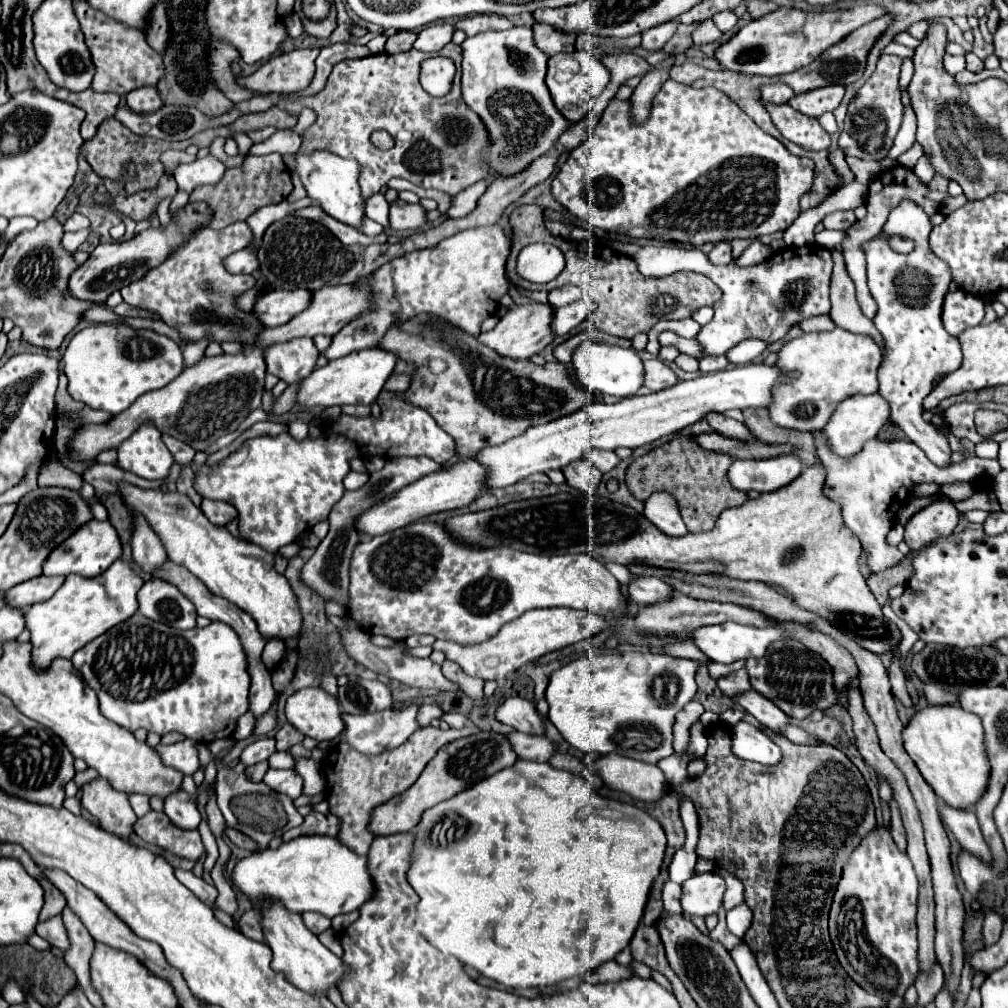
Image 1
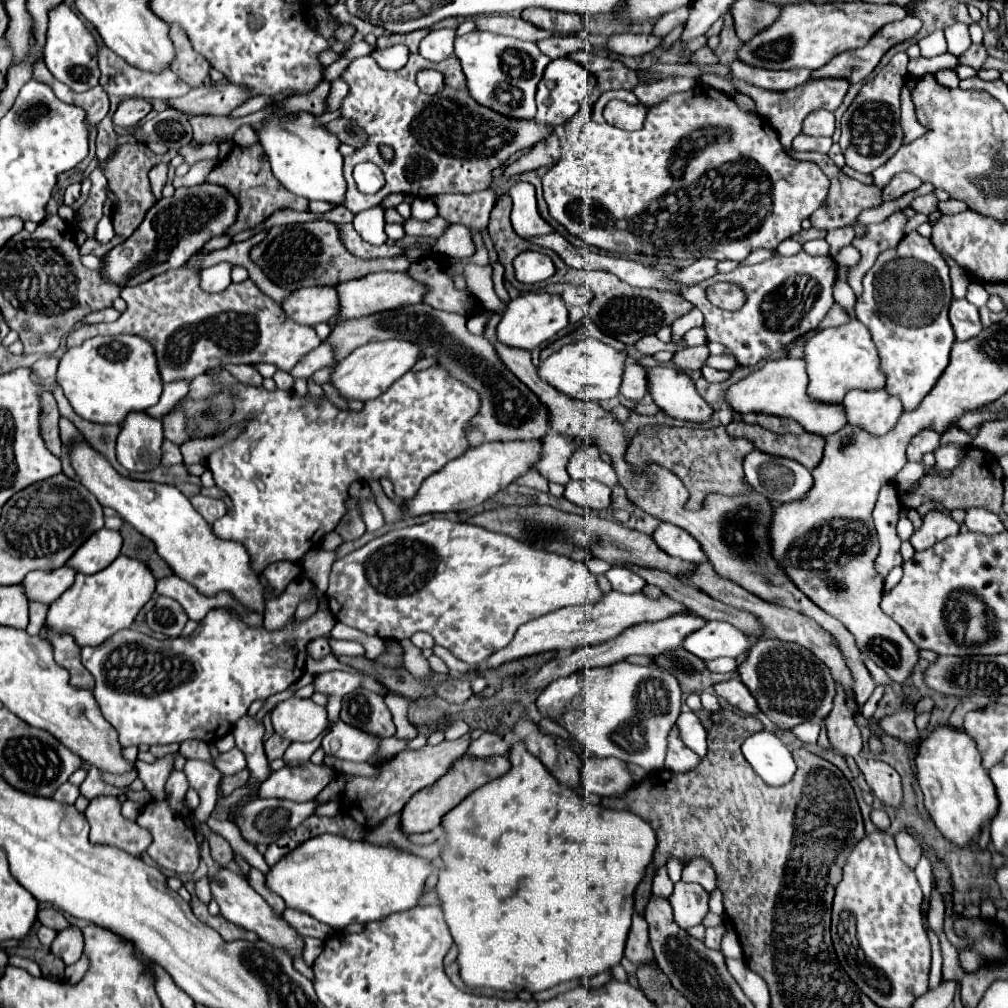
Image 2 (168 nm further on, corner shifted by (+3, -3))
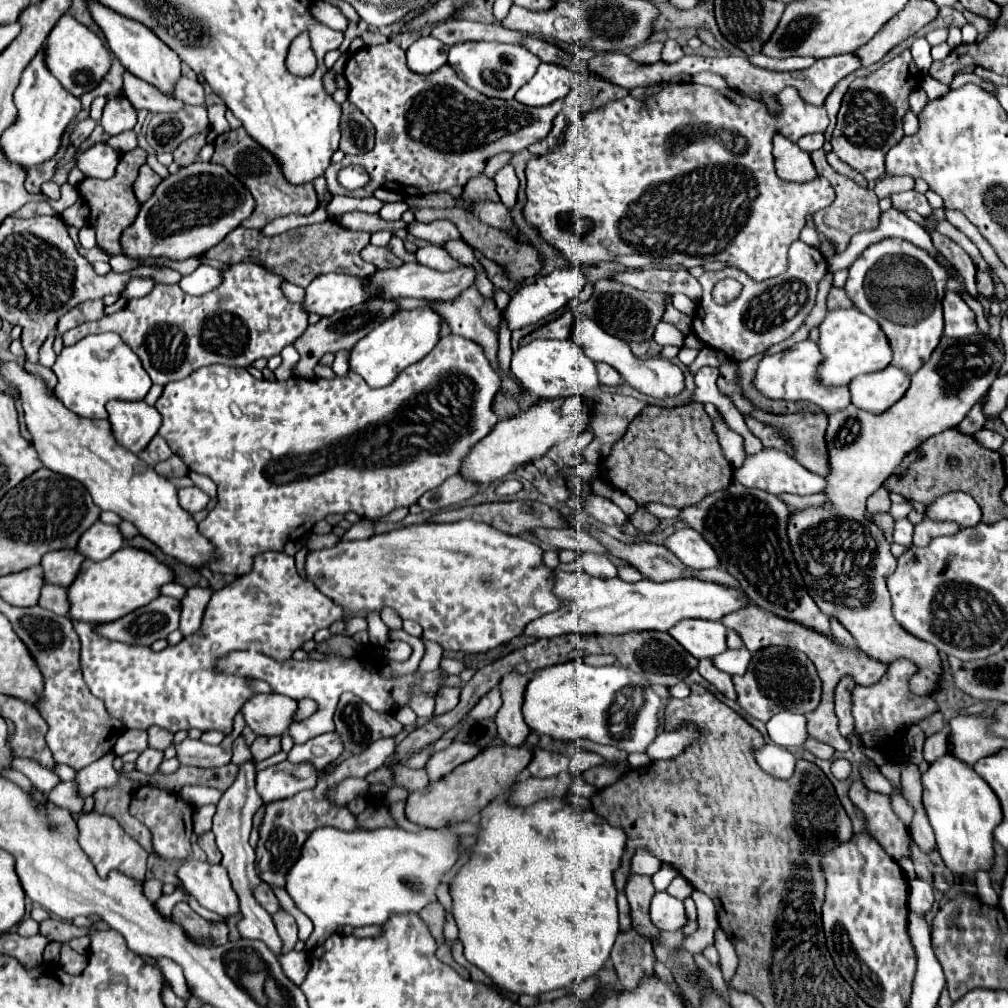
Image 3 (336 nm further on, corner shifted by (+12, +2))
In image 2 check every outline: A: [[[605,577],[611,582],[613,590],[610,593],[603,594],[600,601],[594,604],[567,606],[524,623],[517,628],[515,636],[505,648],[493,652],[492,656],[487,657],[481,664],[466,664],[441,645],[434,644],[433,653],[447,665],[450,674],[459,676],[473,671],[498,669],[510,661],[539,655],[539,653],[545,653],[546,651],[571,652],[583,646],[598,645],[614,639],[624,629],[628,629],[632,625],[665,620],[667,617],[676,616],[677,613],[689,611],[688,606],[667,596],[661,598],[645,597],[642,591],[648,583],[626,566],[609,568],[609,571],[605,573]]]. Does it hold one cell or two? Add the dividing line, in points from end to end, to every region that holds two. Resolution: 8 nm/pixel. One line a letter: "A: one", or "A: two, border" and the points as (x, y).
A: two, border (613, 590), (625, 593), (641, 592)

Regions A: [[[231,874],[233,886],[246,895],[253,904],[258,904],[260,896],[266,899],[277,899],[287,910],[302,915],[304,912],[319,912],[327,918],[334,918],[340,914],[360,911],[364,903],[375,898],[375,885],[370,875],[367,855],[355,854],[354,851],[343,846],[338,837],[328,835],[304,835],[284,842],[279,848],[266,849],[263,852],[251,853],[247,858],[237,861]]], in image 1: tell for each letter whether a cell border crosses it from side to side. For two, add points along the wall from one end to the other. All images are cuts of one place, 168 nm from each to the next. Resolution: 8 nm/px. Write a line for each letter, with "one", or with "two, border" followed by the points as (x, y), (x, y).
A: one

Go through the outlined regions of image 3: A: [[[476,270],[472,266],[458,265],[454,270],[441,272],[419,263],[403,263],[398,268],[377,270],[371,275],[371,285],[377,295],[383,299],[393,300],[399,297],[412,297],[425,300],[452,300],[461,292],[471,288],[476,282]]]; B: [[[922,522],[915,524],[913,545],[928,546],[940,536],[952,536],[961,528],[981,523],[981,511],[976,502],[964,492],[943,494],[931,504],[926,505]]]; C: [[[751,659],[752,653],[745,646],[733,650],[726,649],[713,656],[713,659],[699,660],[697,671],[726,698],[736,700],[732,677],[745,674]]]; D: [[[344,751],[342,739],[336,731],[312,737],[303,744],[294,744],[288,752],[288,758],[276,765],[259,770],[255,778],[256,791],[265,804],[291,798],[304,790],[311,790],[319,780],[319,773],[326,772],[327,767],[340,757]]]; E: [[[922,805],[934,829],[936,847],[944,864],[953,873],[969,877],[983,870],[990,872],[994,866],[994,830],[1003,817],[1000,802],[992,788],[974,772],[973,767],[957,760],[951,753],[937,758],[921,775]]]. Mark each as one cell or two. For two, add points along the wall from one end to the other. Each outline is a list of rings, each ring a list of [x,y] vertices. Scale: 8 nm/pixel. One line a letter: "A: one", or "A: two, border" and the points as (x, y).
A: one
B: two, border (924, 518), (931, 518), (936, 521), (955, 521), (961, 527)
C: two, border (713, 659), (712, 662), (731, 677)
D: two, border (287, 758), (289, 761), (296, 763), (309, 762), (319, 772)
E: one

